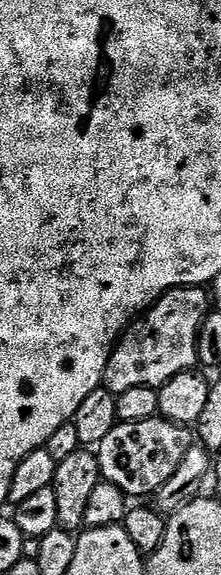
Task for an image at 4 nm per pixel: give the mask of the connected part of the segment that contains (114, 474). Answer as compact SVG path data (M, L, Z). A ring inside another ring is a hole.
M160 415L145 422L118 423L97 446L99 475L113 486L117 486L117 490L121 490L129 498L151 498L177 472L192 445L193 432L190 427L175 424Z

